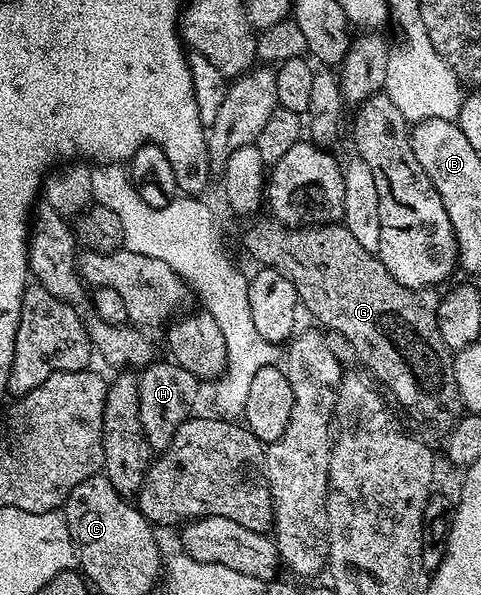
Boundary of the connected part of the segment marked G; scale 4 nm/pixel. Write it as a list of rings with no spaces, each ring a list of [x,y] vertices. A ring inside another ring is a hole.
[[[259,219],[244,229],[244,249],[259,265],[271,267],[293,281],[302,310],[307,310],[320,323],[316,323],[320,328],[336,331],[355,350],[356,357],[368,367],[370,378],[391,390],[390,398],[399,402],[400,409],[424,431],[424,436],[432,435],[439,440],[448,436],[464,406],[455,388],[453,351],[447,347],[438,328],[440,292],[427,287],[406,287],[393,281],[378,254],[363,248],[342,222],[294,228],[267,219]]]

